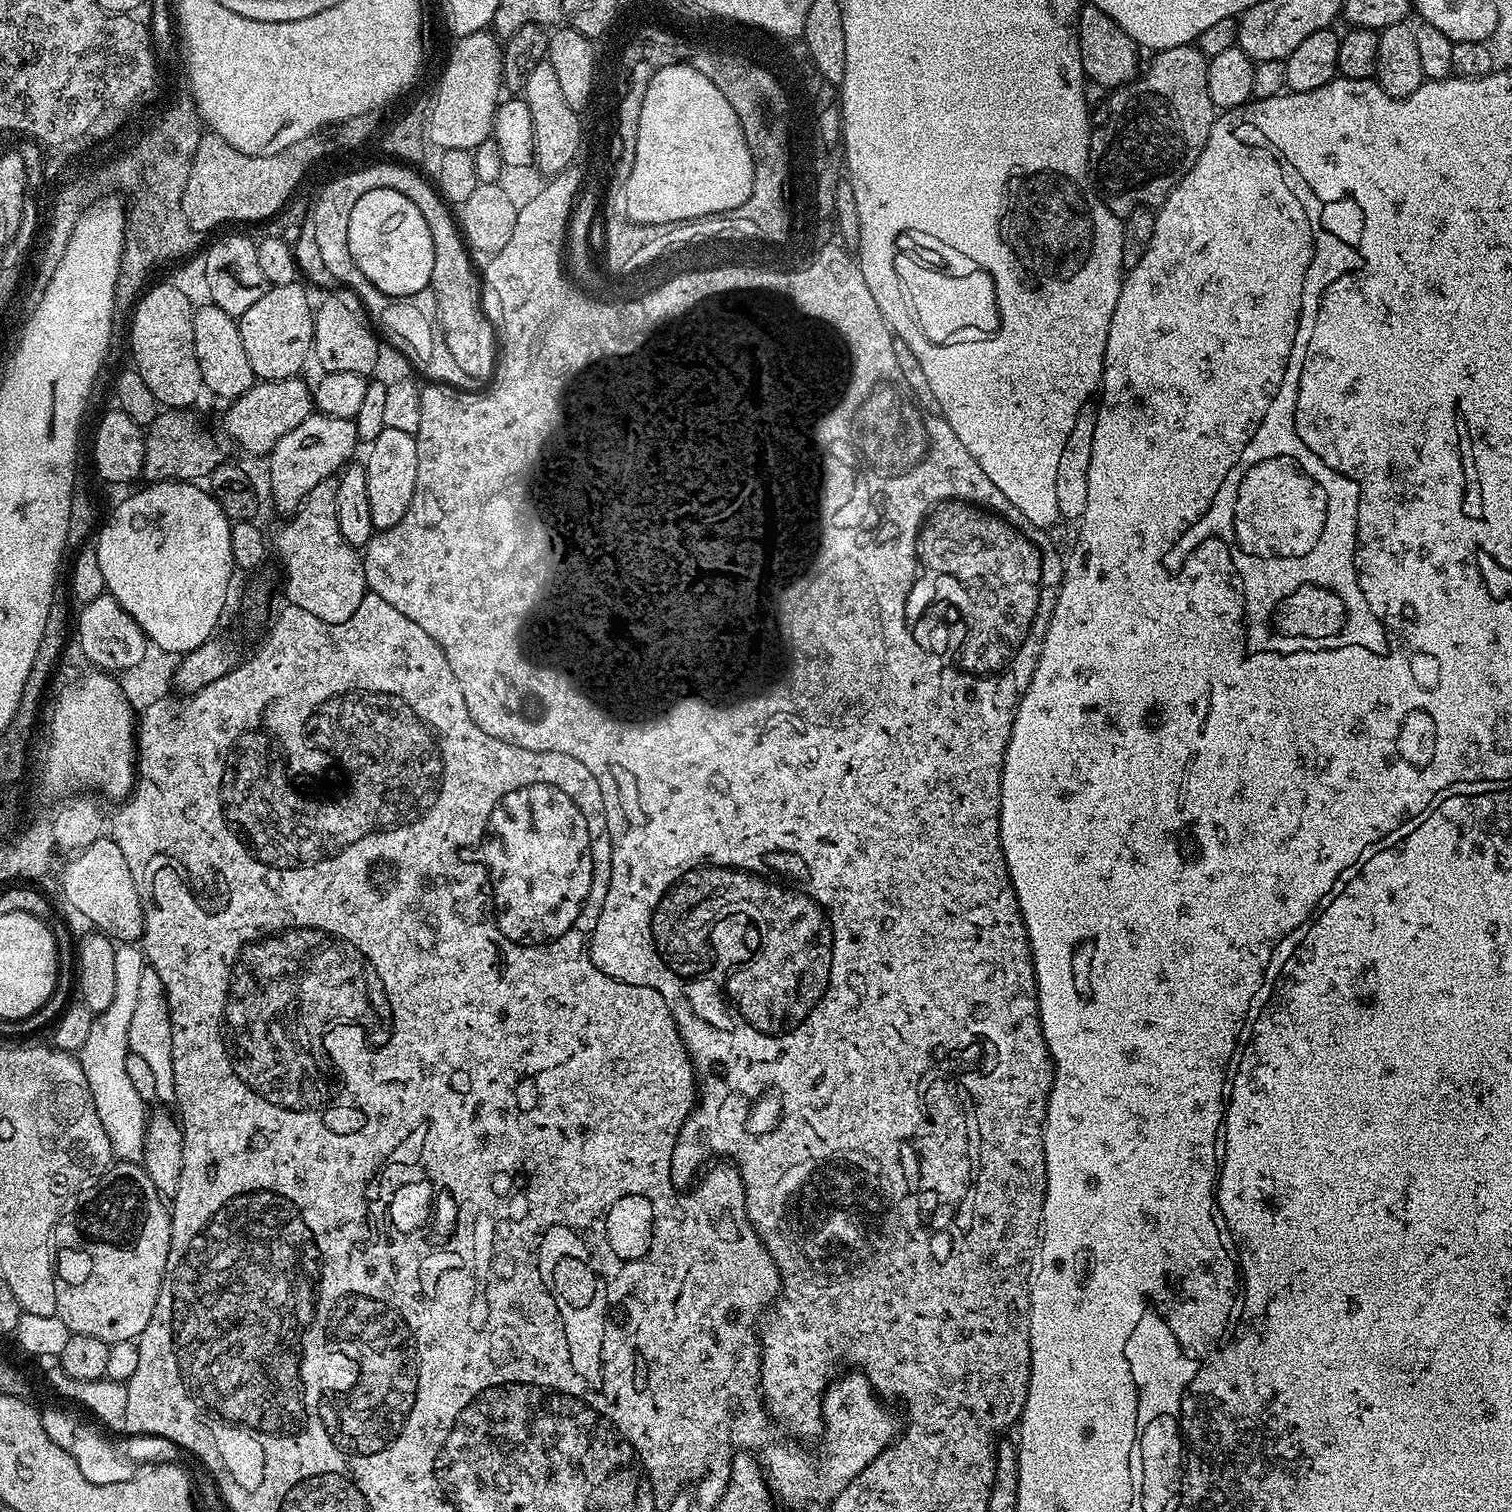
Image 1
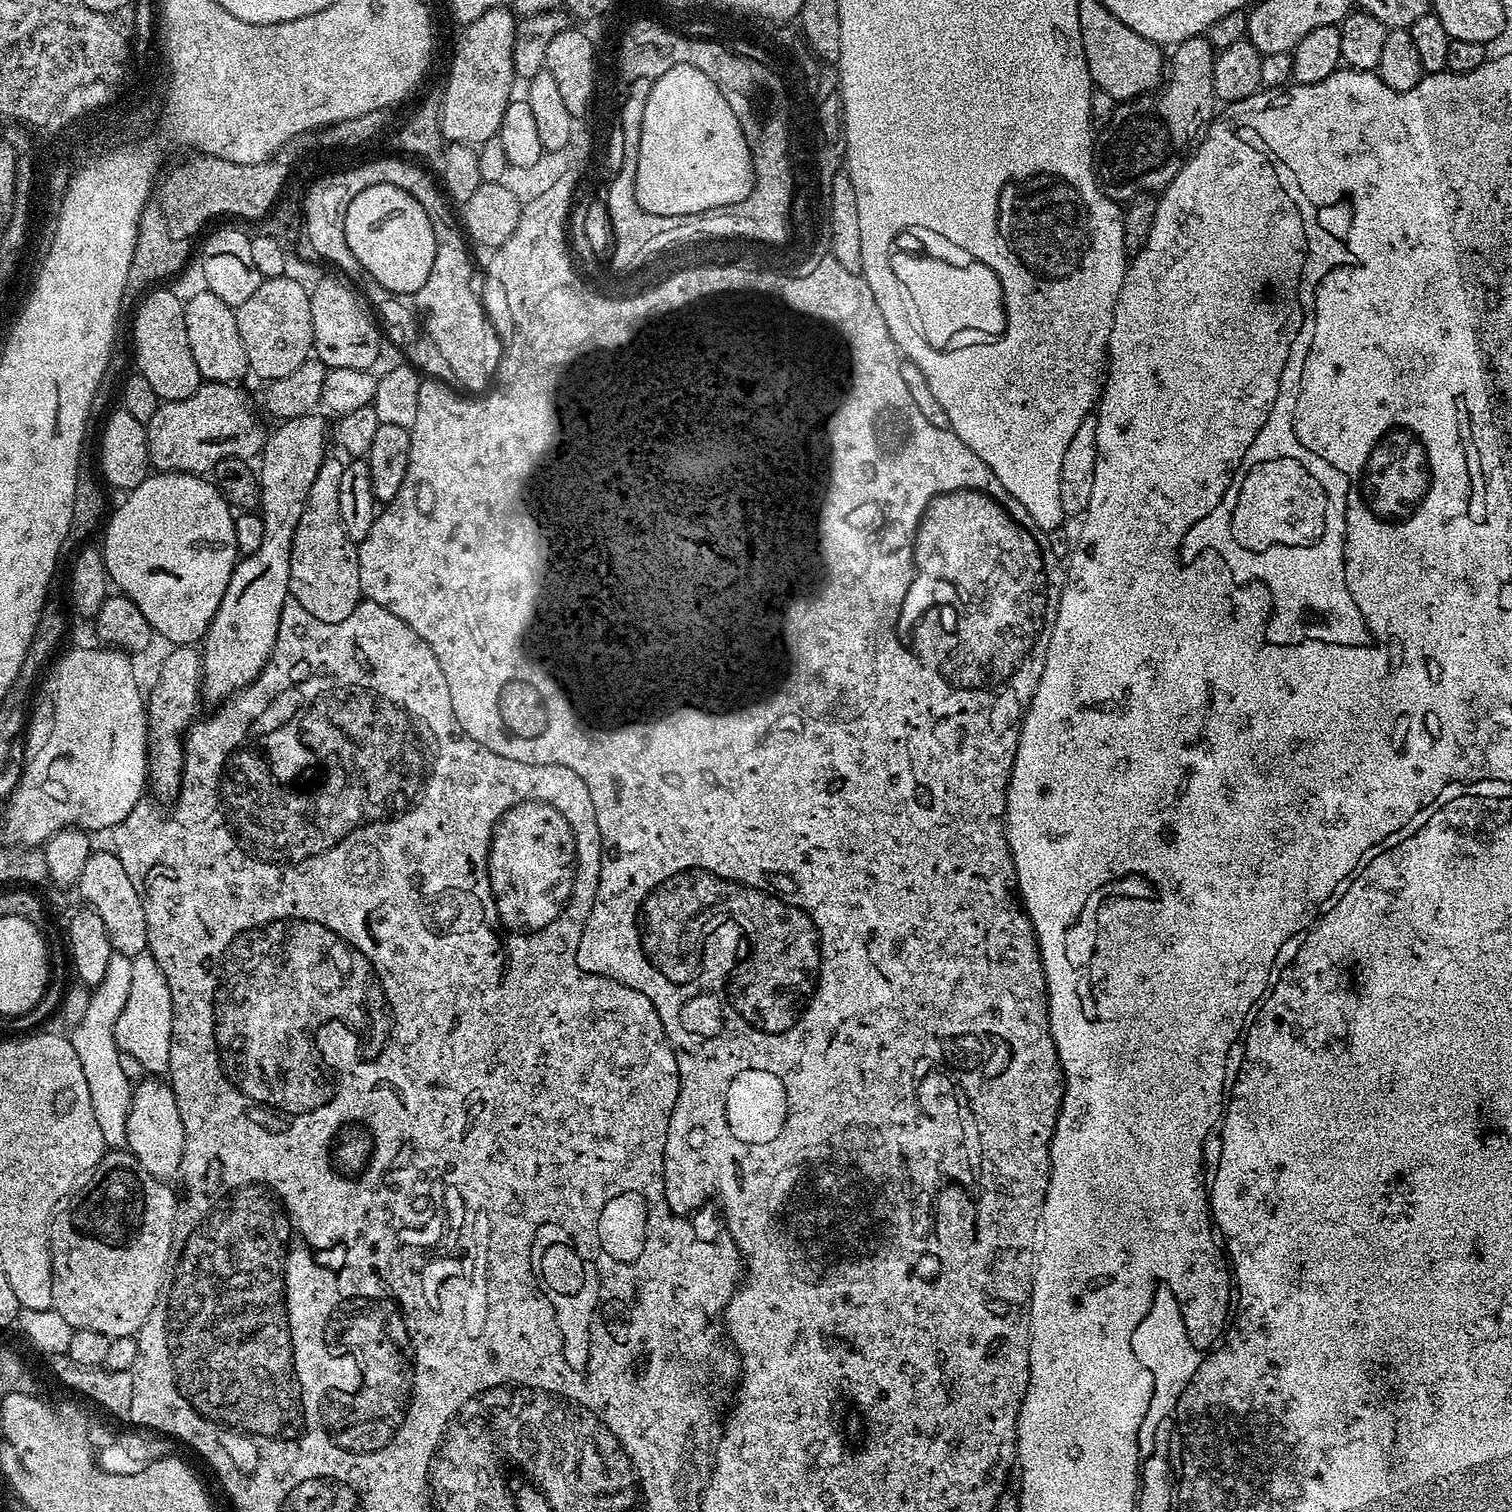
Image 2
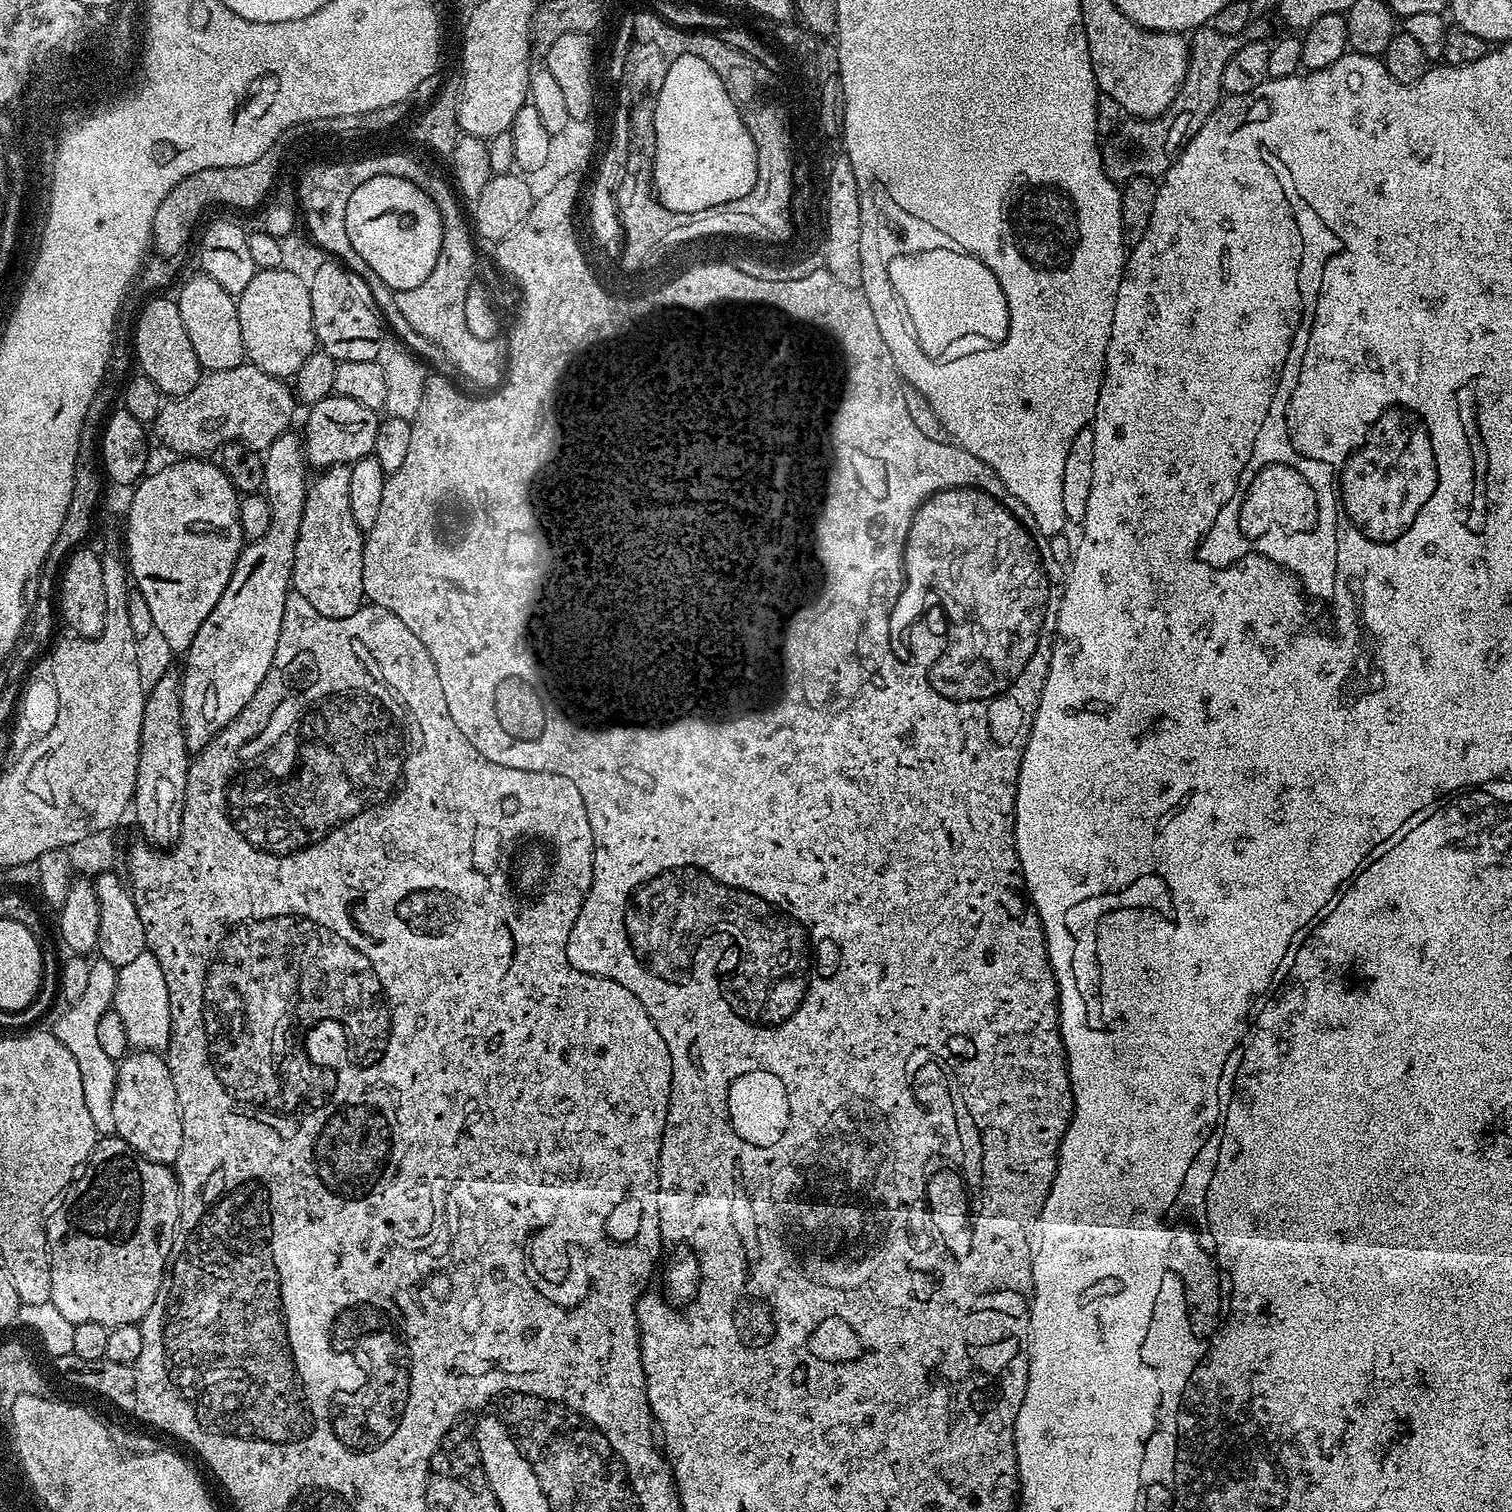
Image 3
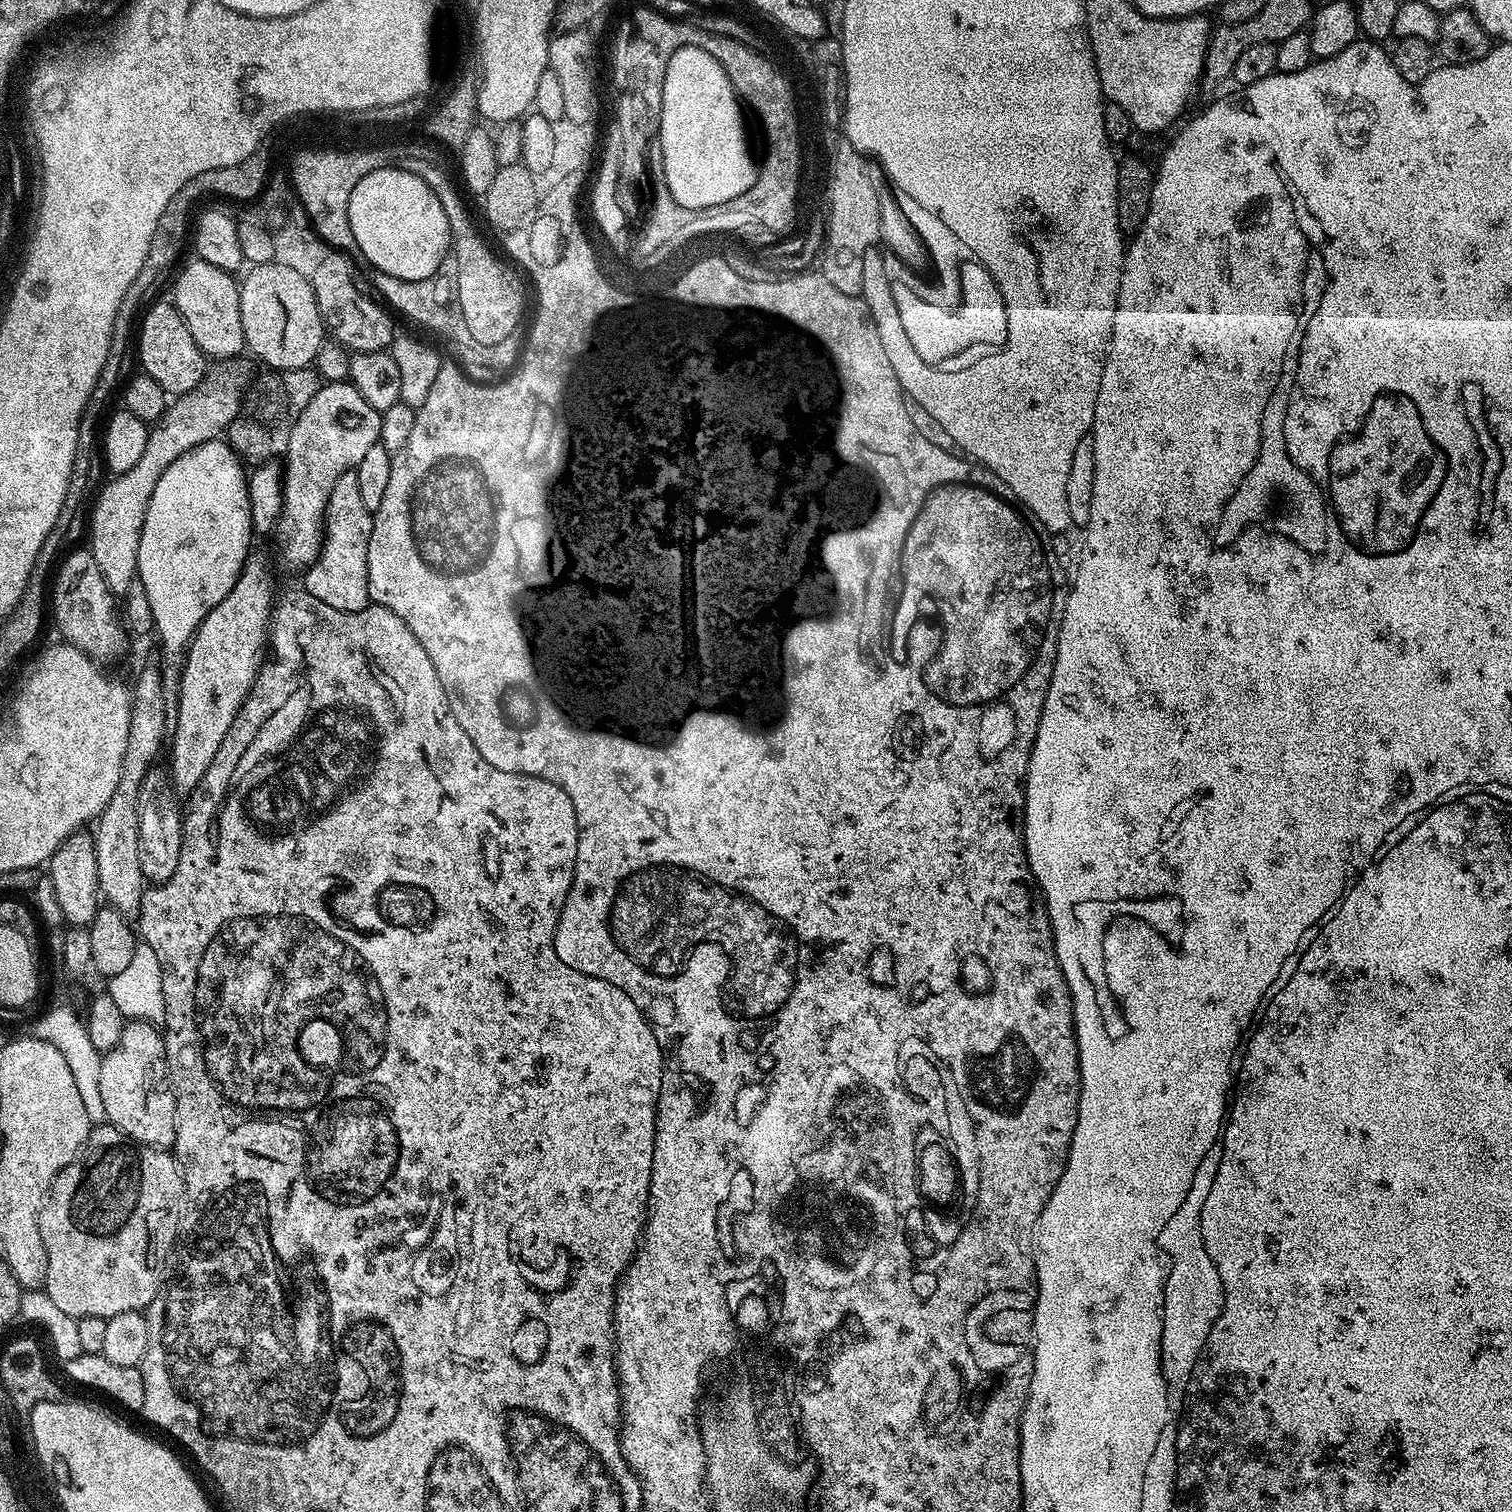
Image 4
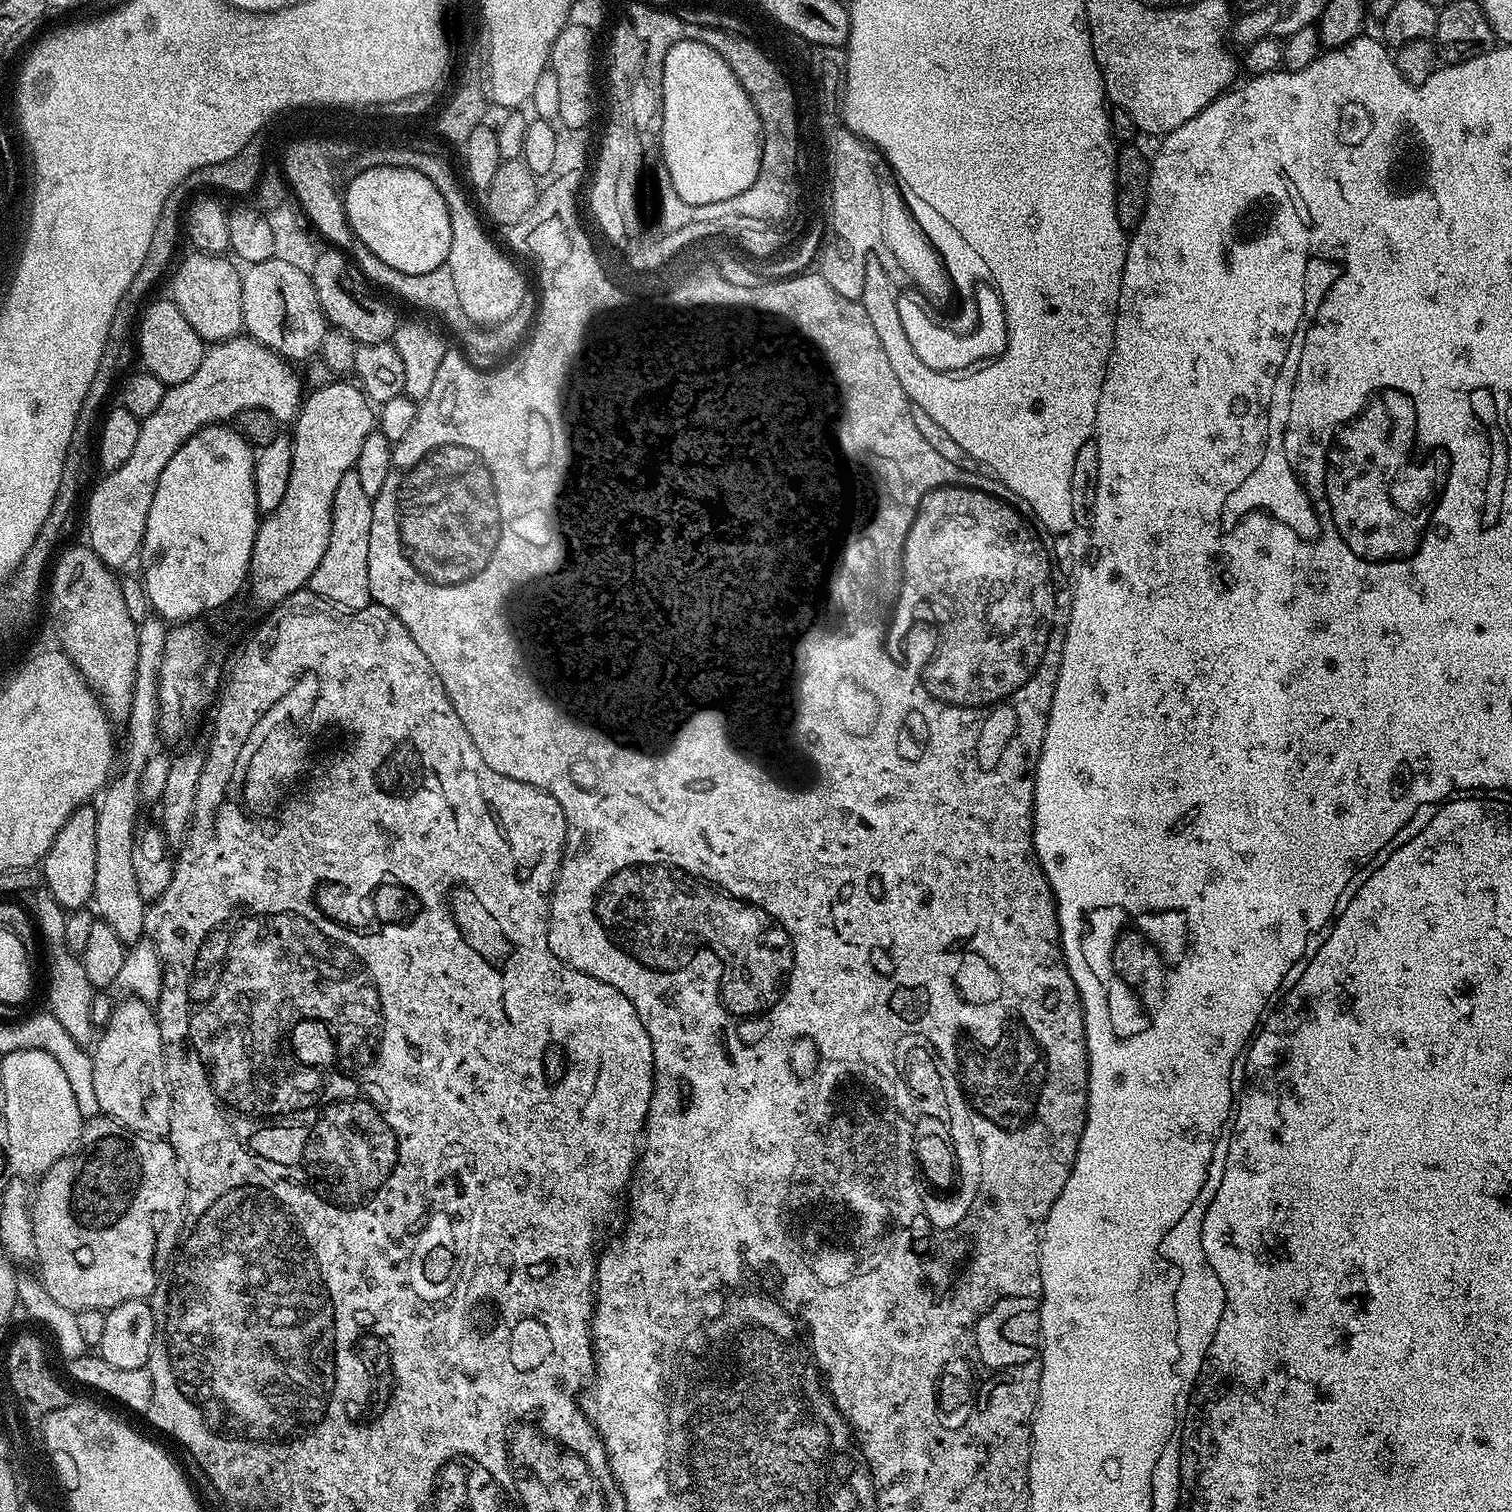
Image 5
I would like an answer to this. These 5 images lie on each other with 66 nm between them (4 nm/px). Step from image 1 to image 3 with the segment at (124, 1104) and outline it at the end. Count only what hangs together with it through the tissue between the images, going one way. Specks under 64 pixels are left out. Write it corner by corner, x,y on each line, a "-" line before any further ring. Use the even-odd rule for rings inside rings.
96,958
91,961
92,973
90,984
86,986
86,994
78,998
78,1002
67,1005
64,1013
56,1020
54,1031
58,1042
74,1054
74,1062
78,1062
78,1070
82,1074
82,1094
86,1094
86,1110
90,1110
90,1119
94,1121
97,1133
101,1137
113,1135
114,1126
114,1086
116,1085
117,1061
112,1060
110,1053
104,1049
100,1041
100,1019
109,1015
114,998
117,969
110,962

